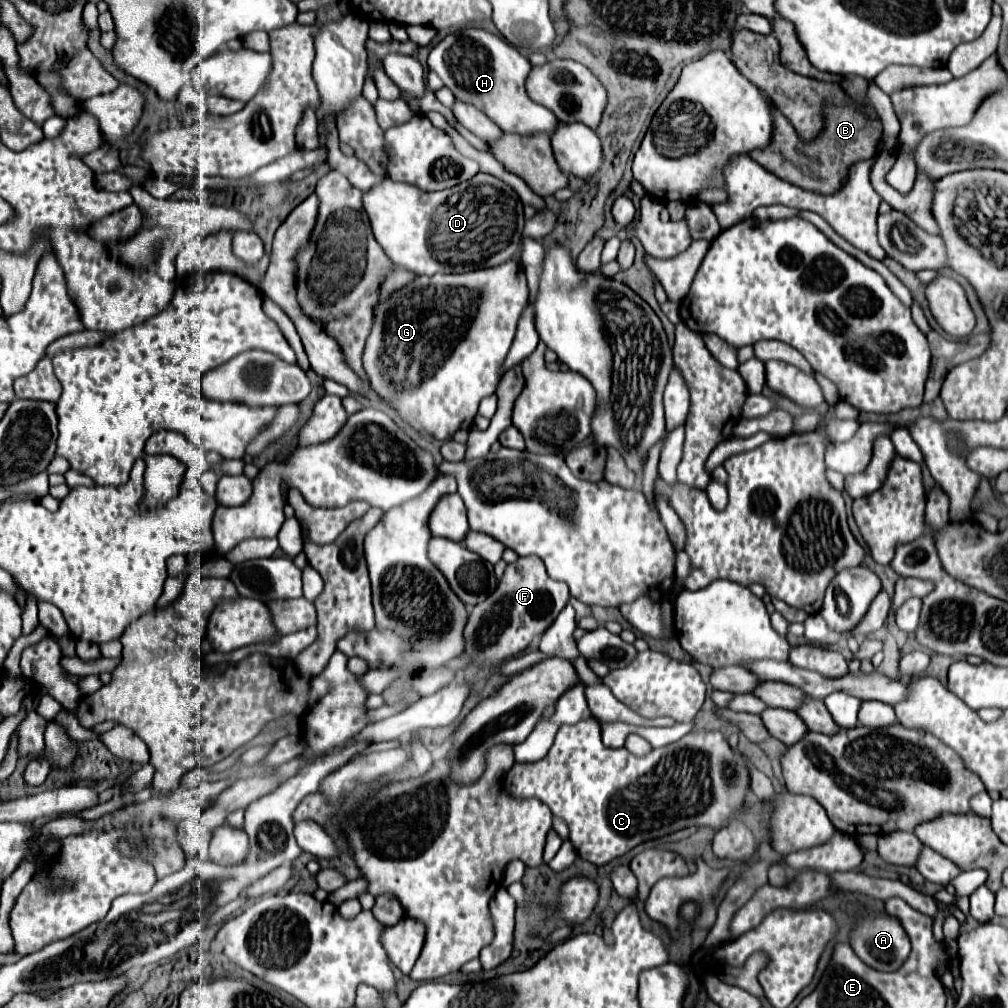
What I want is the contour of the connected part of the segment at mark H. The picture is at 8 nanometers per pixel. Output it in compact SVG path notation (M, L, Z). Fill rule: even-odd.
M461 29L441 39L429 53L429 69L435 71L453 95L469 105L475 105L491 121L507 133L533 135L535 131L551 133L557 125L555 115L543 105L533 103L525 93L525 79L531 63L505 39L485 29Z

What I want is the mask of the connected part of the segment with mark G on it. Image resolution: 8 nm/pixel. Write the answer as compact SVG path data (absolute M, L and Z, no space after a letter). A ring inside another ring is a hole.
M513 259L499 267L461 275L419 275L401 289L395 289L375 307L373 329L363 349L363 369L373 391L389 401L399 417L417 433L425 431L439 441L447 441L457 429L469 429L479 401L497 389L499 367L509 353L527 297L529 289L523 267Z

